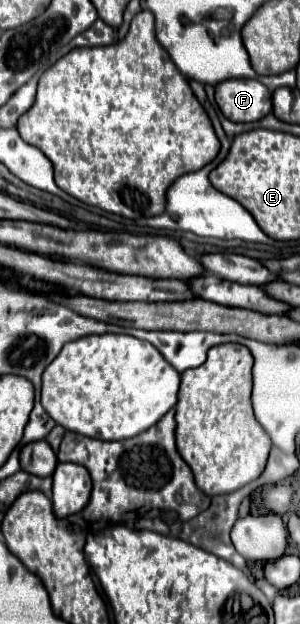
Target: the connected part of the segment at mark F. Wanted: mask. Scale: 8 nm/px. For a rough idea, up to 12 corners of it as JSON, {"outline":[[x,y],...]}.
{"outline":[[257,79],[217,85],[215,101],[235,123],[271,113],[273,93]]}

